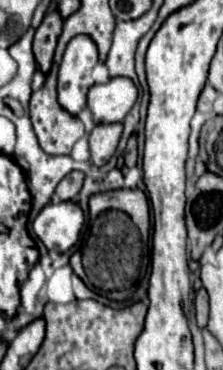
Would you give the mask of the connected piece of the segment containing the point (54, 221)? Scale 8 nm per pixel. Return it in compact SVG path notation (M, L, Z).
M76 201L48 203L34 221L38 239L54 251L68 251L80 239L84 227L84 211Z

